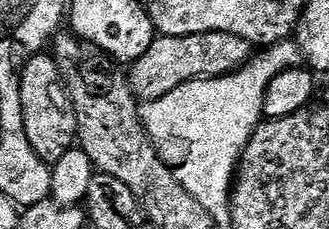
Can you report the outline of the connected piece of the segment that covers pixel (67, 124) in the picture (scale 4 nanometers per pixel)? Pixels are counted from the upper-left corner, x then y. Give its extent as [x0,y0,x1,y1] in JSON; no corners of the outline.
[19,52,77,164]

